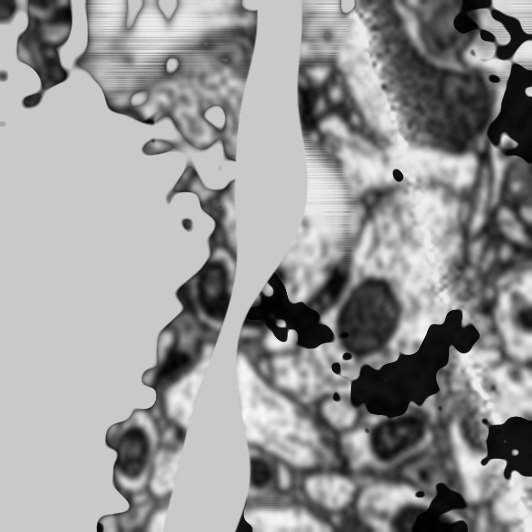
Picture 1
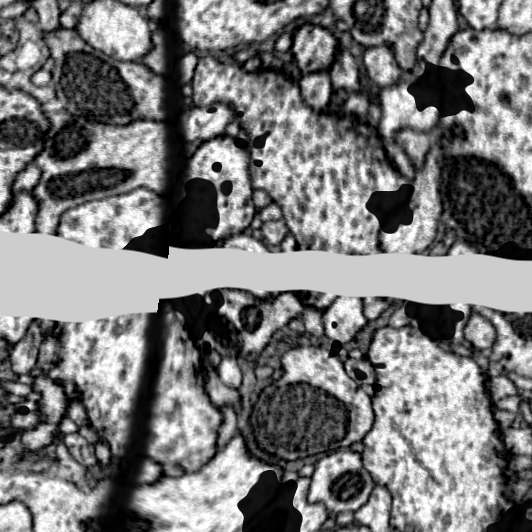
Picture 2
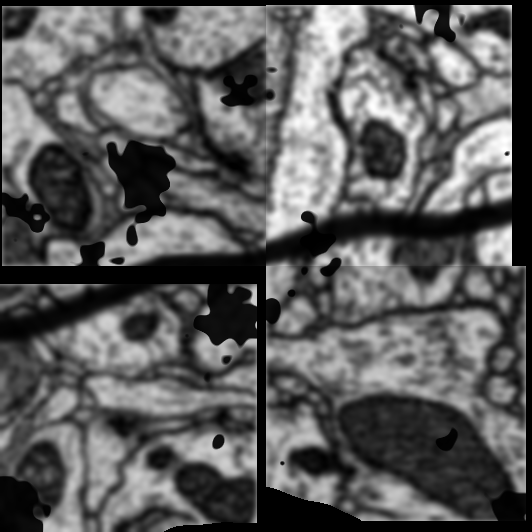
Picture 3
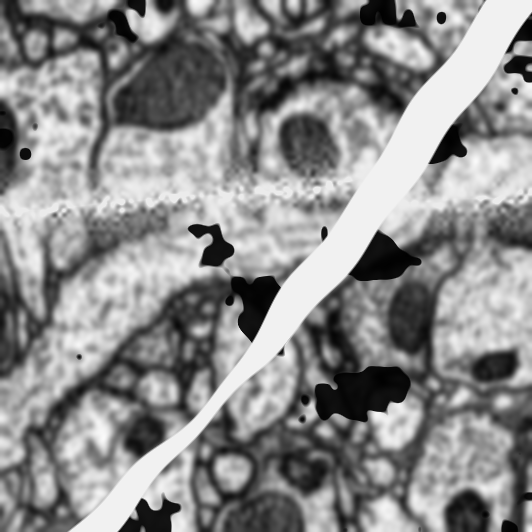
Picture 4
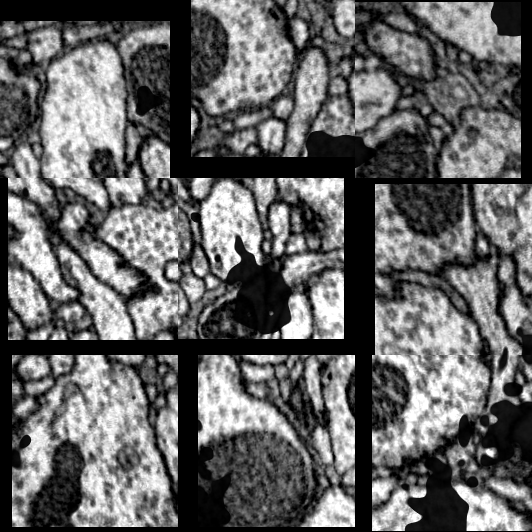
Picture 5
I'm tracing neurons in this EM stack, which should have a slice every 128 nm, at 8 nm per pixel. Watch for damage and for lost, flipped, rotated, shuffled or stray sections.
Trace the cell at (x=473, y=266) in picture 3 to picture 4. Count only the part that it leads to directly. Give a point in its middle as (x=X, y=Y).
(x=117, y=57)

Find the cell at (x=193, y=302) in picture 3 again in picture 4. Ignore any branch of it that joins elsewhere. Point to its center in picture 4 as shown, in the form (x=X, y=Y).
(x=122, y=377)

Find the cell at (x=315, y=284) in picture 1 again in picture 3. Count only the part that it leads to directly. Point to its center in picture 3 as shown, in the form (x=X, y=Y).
(x=182, y=247)

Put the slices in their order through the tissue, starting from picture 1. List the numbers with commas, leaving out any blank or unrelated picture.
1, 2, 5, 4, 3

